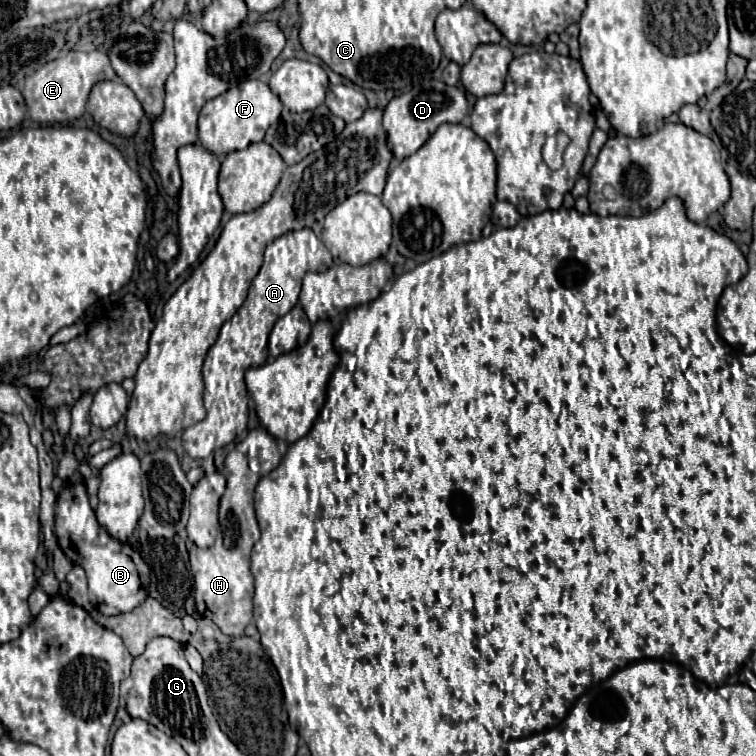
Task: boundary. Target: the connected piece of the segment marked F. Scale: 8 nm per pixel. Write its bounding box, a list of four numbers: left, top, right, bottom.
[198,81,282,155]

